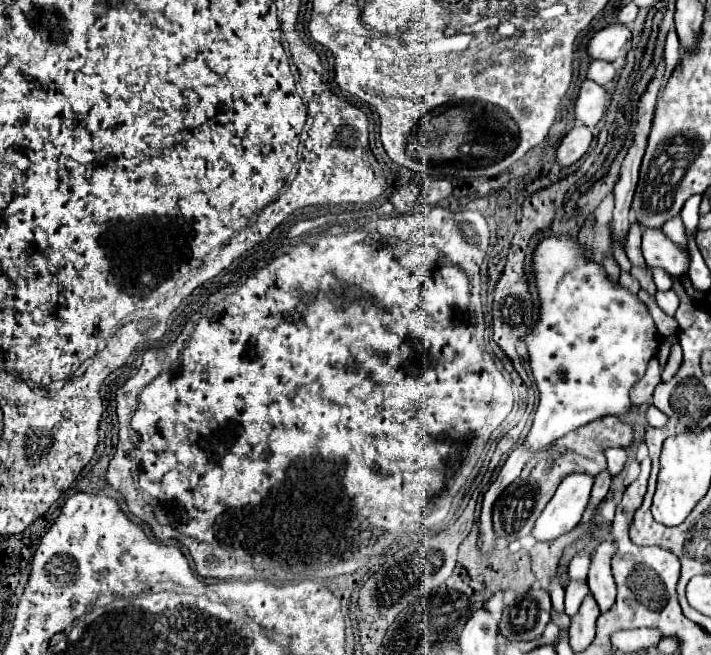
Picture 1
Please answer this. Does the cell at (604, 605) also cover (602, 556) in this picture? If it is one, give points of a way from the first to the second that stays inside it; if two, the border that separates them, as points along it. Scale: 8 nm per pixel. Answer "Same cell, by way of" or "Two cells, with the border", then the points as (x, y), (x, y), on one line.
Same cell, by way of (601, 581)

